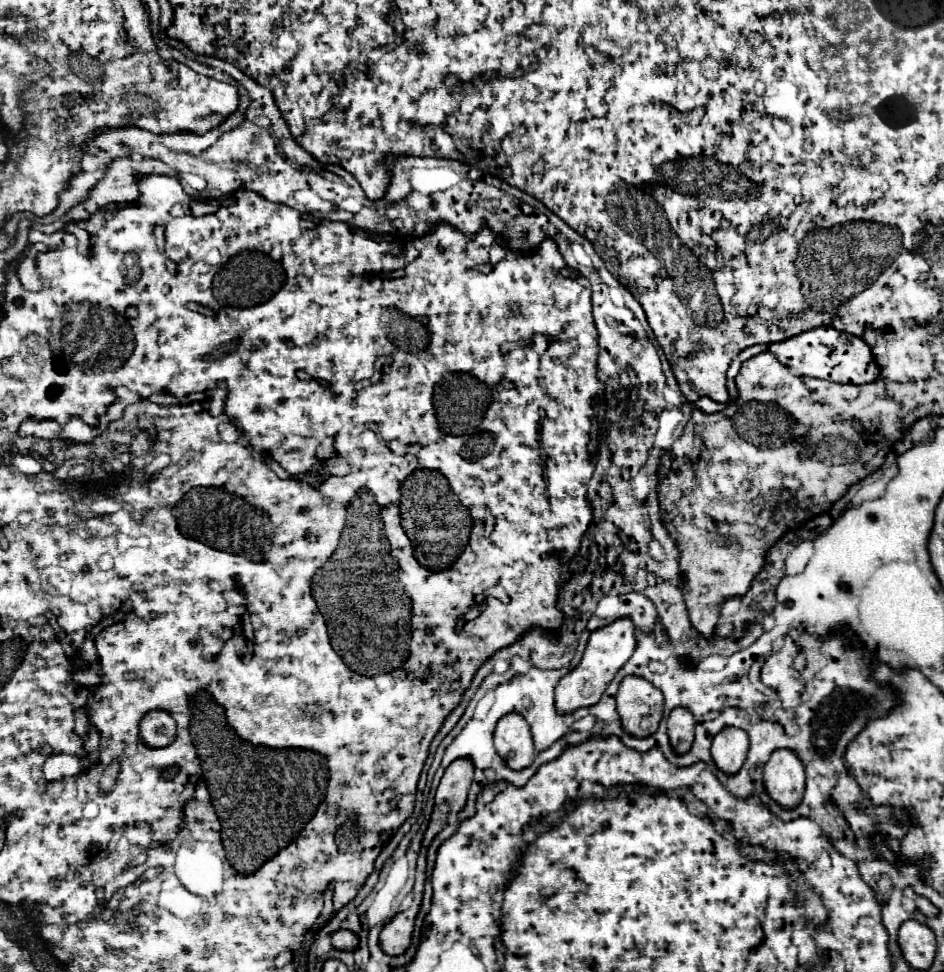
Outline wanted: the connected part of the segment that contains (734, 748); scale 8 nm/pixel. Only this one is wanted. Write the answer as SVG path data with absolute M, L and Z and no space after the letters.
M726 726L714 736L712 758L720 770L732 774L742 768L748 748L750 748L748 734L742 728Z

